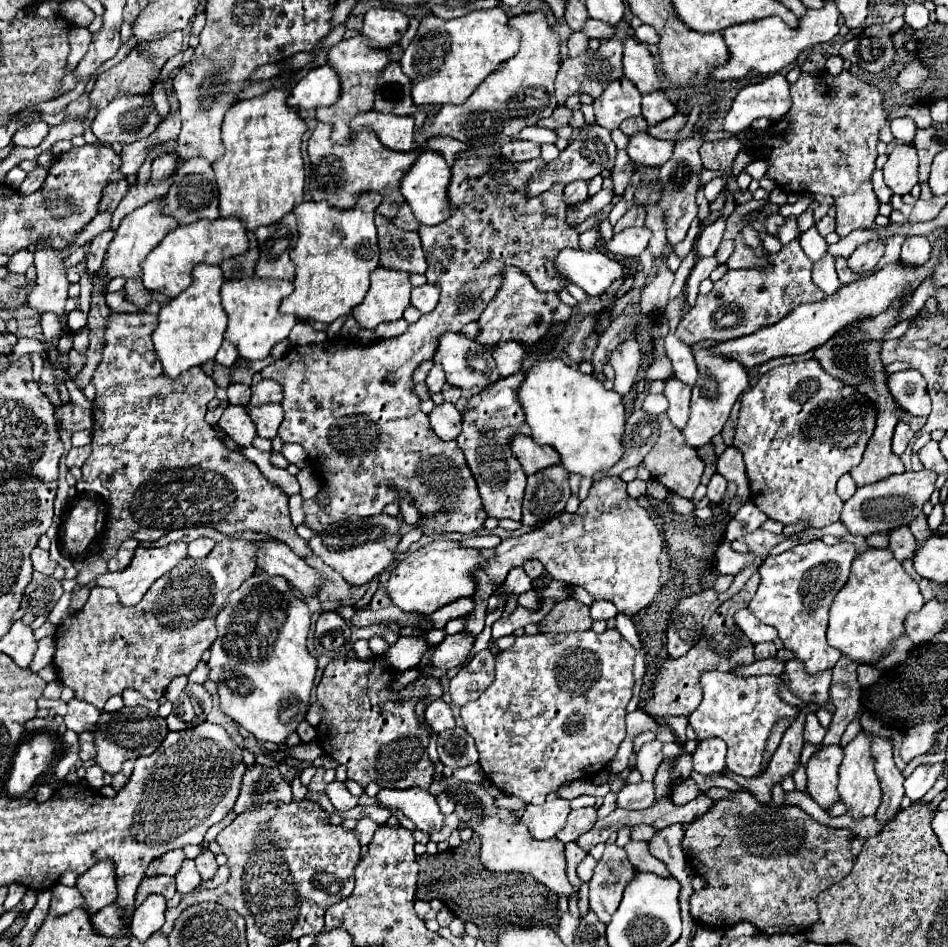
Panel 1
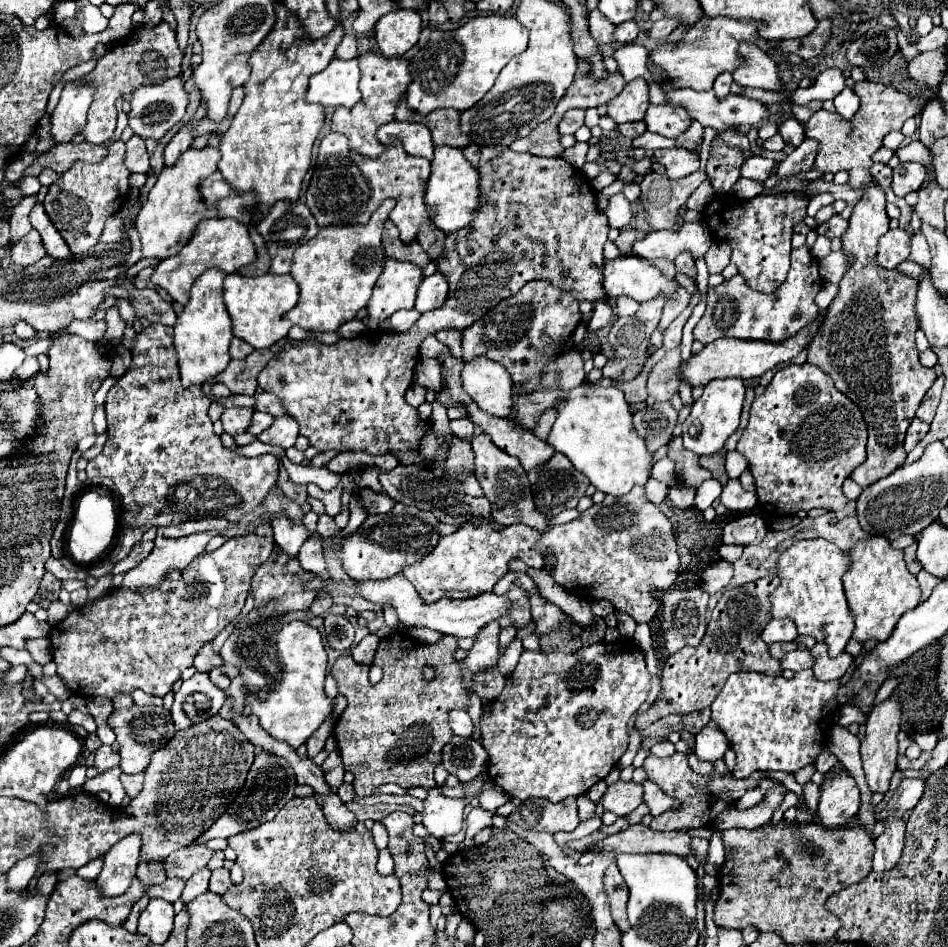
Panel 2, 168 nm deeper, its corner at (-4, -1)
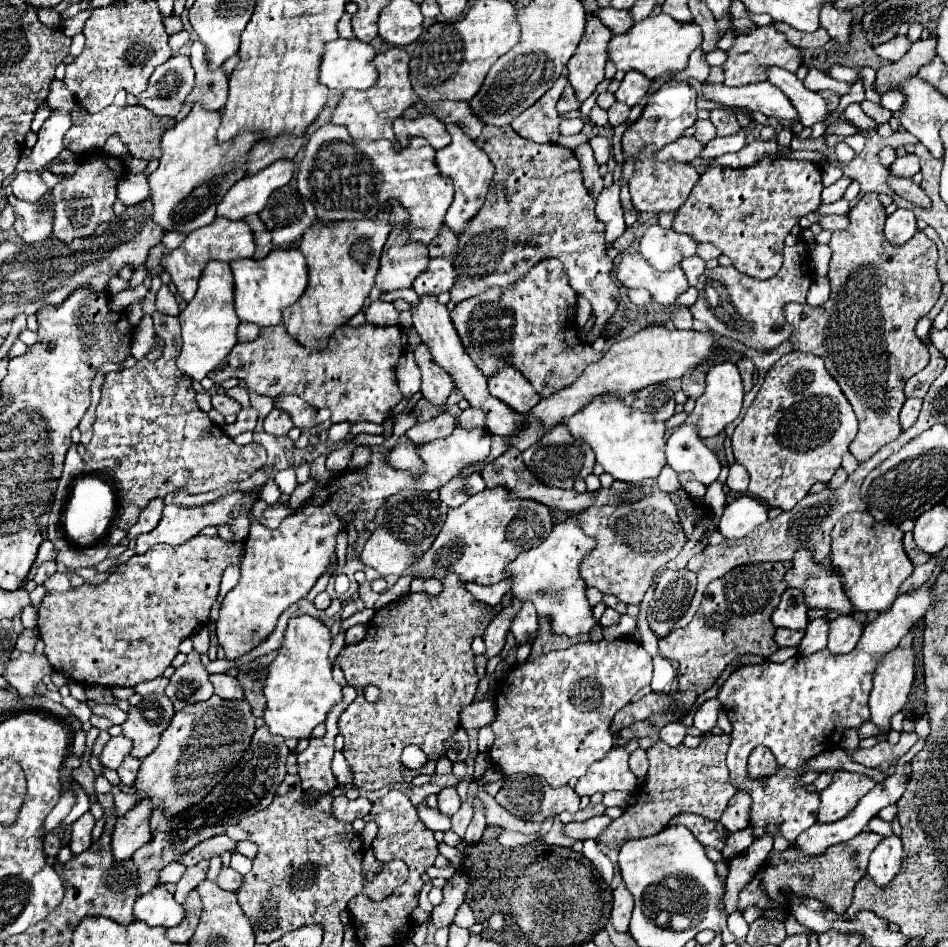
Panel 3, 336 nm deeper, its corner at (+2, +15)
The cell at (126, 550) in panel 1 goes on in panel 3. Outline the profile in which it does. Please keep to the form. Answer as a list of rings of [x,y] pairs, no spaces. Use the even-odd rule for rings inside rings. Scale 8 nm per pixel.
[[[155,498],[147,504],[147,508],[141,512],[137,524],[133,524],[133,528],[129,528],[127,532],[127,538],[129,540],[135,540],[139,534],[145,534],[145,532],[151,532],[159,520],[161,520],[161,512],[163,512],[163,500]]]

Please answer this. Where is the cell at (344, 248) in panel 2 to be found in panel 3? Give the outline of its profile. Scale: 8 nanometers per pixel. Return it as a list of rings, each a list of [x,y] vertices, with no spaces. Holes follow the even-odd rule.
[[[385,208],[373,218],[313,224],[307,228],[299,240],[299,250],[307,260],[309,282],[301,300],[283,308],[283,324],[287,332],[307,348],[323,348],[333,330],[363,308],[363,302],[373,288],[373,278],[379,270],[381,248],[389,232],[389,212]]]

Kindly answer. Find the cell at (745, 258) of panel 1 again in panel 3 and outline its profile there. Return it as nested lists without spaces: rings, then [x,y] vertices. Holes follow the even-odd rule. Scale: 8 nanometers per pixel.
[[[771,156],[759,160],[755,166],[747,168],[723,168],[711,166],[701,174],[695,188],[691,190],[685,204],[679,208],[673,228],[677,232],[691,234],[697,242],[711,242],[725,256],[731,258],[733,266],[757,280],[767,280],[775,276],[783,264],[783,242],[791,228],[799,222],[801,216],[813,212],[821,204],[821,170],[807,160],[789,160],[779,158],[771,160]]]

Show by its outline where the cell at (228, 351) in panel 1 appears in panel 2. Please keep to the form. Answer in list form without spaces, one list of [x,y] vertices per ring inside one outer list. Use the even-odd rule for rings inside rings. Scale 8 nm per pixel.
[[[233,338],[233,342],[231,342],[231,356],[233,356],[233,358],[245,358],[245,356],[249,356],[253,350],[255,350],[255,348],[249,346],[249,344],[247,344],[245,340],[241,340],[241,338]]]

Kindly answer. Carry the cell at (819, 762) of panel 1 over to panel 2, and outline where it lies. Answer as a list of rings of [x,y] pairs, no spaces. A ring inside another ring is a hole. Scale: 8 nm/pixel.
[[[839,772],[835,778],[823,782],[817,816],[825,828],[847,828],[857,816],[859,806],[859,788],[847,772]]]

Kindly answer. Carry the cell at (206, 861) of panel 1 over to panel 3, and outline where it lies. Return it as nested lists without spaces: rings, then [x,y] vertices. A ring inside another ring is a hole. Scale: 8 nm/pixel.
[[[223,866],[219,870],[219,876],[217,876],[217,886],[223,888],[223,890],[231,890],[231,892],[237,892],[237,888],[241,886],[241,874],[235,872],[233,868],[229,866]]]

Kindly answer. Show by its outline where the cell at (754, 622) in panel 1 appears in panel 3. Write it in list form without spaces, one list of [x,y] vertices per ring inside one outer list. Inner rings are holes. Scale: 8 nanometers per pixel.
[[[787,588],[781,596],[779,606],[775,608],[771,622],[775,626],[783,626],[789,630],[805,630],[807,626],[807,606],[803,602],[803,594],[795,588]]]

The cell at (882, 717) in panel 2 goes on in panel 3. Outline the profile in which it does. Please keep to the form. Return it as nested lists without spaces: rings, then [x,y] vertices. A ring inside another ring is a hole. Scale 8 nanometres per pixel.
[[[895,648],[891,650],[879,664],[879,668],[875,670],[873,676],[873,690],[869,696],[869,710],[871,710],[871,722],[881,730],[879,734],[875,734],[877,742],[883,742],[891,730],[891,716],[895,712],[899,712],[905,702],[907,696],[911,692],[911,684],[913,684],[913,666],[915,666],[915,656],[913,656],[913,648]]]

